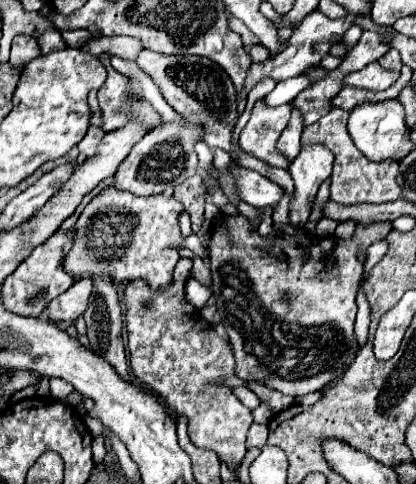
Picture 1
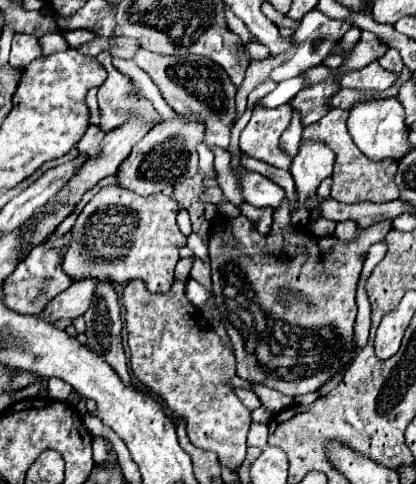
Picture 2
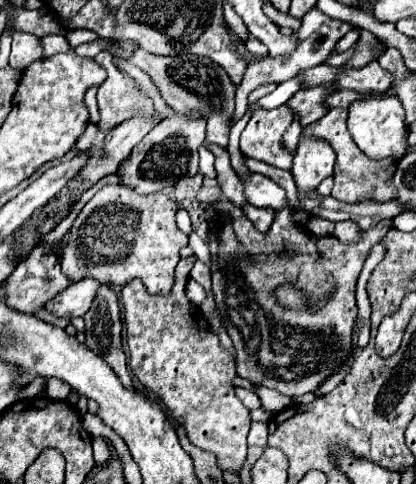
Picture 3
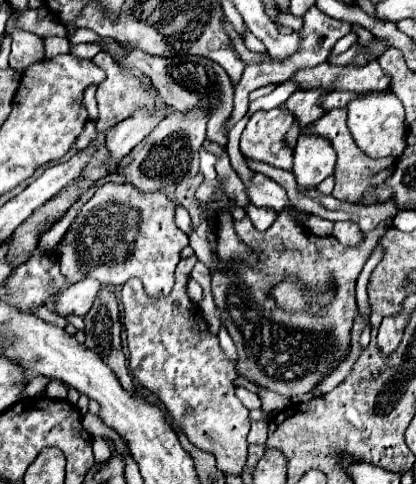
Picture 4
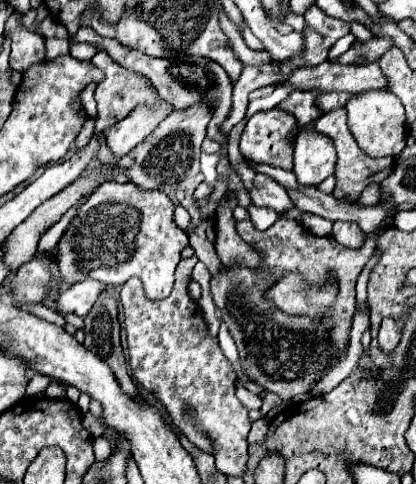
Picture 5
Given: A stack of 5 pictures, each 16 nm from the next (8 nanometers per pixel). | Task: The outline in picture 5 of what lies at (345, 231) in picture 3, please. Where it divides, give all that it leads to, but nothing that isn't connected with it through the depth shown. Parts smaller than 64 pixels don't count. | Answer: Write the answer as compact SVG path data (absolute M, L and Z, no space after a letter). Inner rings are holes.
M336 220L334 230L332 230L332 238L348 248L360 248L360 244L364 244L364 232L358 228L356 222Z

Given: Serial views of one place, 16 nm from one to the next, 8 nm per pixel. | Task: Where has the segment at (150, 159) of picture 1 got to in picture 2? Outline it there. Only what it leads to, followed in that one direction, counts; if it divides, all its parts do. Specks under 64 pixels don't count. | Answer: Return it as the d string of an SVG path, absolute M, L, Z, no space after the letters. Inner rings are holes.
M176 116L154 126L130 152L130 156L118 168L118 184L132 188L140 196L166 192L176 186L182 178L190 178L198 172L198 152L196 146L204 142L204 122L188 120L186 116Z

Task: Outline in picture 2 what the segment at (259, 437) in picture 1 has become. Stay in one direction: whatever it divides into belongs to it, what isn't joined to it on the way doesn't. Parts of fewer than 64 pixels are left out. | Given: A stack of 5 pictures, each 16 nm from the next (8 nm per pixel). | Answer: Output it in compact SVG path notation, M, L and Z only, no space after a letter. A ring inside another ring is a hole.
M252 422L252 428L248 432L248 446L266 444L266 438L268 438L268 426L260 422Z

